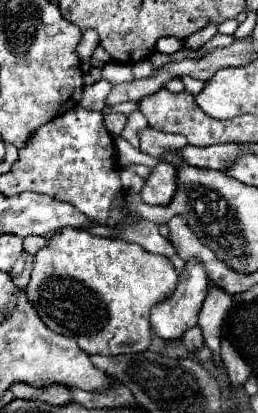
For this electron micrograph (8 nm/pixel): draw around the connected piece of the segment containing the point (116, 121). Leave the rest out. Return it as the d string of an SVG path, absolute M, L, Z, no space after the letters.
M110 113L110 115L106 117L106 127L108 127L110 135L112 135L112 137L120 135L122 129L124 129L124 125L126 125L126 121L128 121L128 115L122 115L122 113Z

